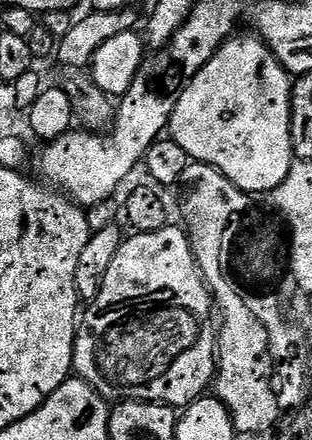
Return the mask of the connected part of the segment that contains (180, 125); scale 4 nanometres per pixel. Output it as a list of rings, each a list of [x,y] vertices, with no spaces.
[[[237,34],[226,41],[219,50],[202,66],[198,75],[190,80],[174,106],[170,125],[171,139],[186,150],[193,161],[214,166],[235,188],[243,192],[275,193],[286,174],[290,174],[294,163],[292,150],[292,85],[293,77],[276,61],[268,45],[259,35]]]

